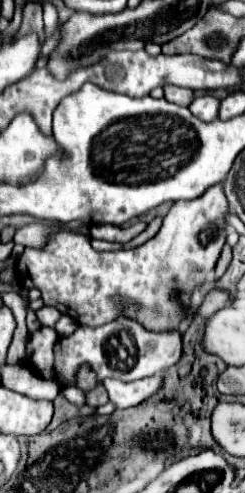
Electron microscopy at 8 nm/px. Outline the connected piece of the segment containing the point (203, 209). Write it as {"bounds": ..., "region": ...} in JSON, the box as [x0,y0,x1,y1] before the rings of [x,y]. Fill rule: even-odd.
{"bounds":[17,183,229,331],"region":[[[217,183],[193,201],[175,201],[159,233],[129,251],[97,253],[89,236],[73,231],[57,233],[45,249],[25,249],[17,261],[18,280],[25,289],[39,289],[45,305],[57,307],[81,325],[99,327],[117,315],[127,315],[151,331],[179,329],[181,319],[191,311],[193,291],[221,255],[227,239],[227,215],[229,203],[223,185]],[[113,295],[137,303],[135,309],[119,311],[111,301]]]}

